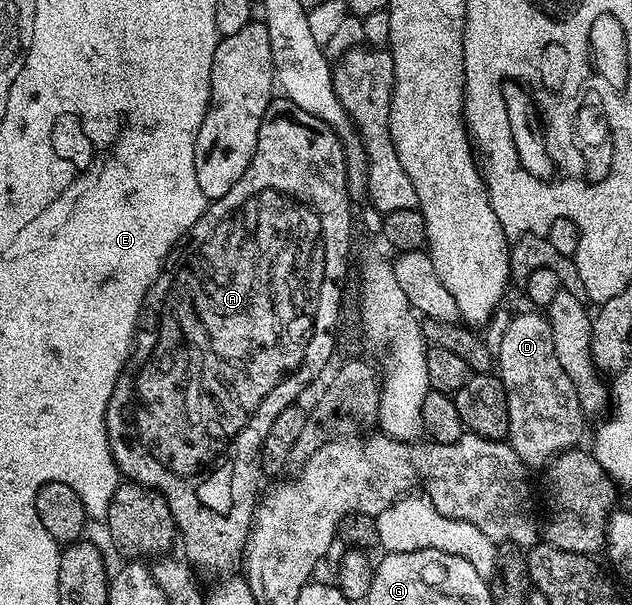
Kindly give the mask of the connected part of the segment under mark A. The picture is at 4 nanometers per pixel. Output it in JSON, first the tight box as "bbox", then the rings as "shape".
{"bbox":[105,99,355,573],"shape":[[[274,99],[270,101],[263,115],[259,139],[255,143],[255,155],[247,171],[239,175],[239,183],[235,183],[235,187],[231,187],[227,195],[208,206],[207,217],[213,222],[206,227],[205,234],[200,237],[197,231],[186,233],[175,249],[176,257],[178,256],[177,266],[174,269],[162,268],[156,283],[149,286],[139,328],[133,338],[129,362],[119,375],[115,391],[111,391],[111,399],[107,403],[105,426],[109,440],[108,453],[115,459],[117,472],[122,478],[163,495],[167,507],[171,507],[180,540],[185,540],[184,556],[198,570],[225,573],[236,565],[238,568],[249,543],[255,510],[259,504],[257,480],[262,480],[263,477],[263,439],[267,431],[271,431],[275,415],[279,415],[283,407],[294,404],[300,398],[297,396],[324,371],[325,364],[333,357],[333,348],[337,345],[337,324],[341,321],[341,280],[349,273],[349,252],[353,249],[353,208],[355,205],[349,196],[347,183],[345,149],[341,146],[335,130],[327,127],[323,119],[315,119],[315,115],[307,115],[307,111],[299,107]]]}

